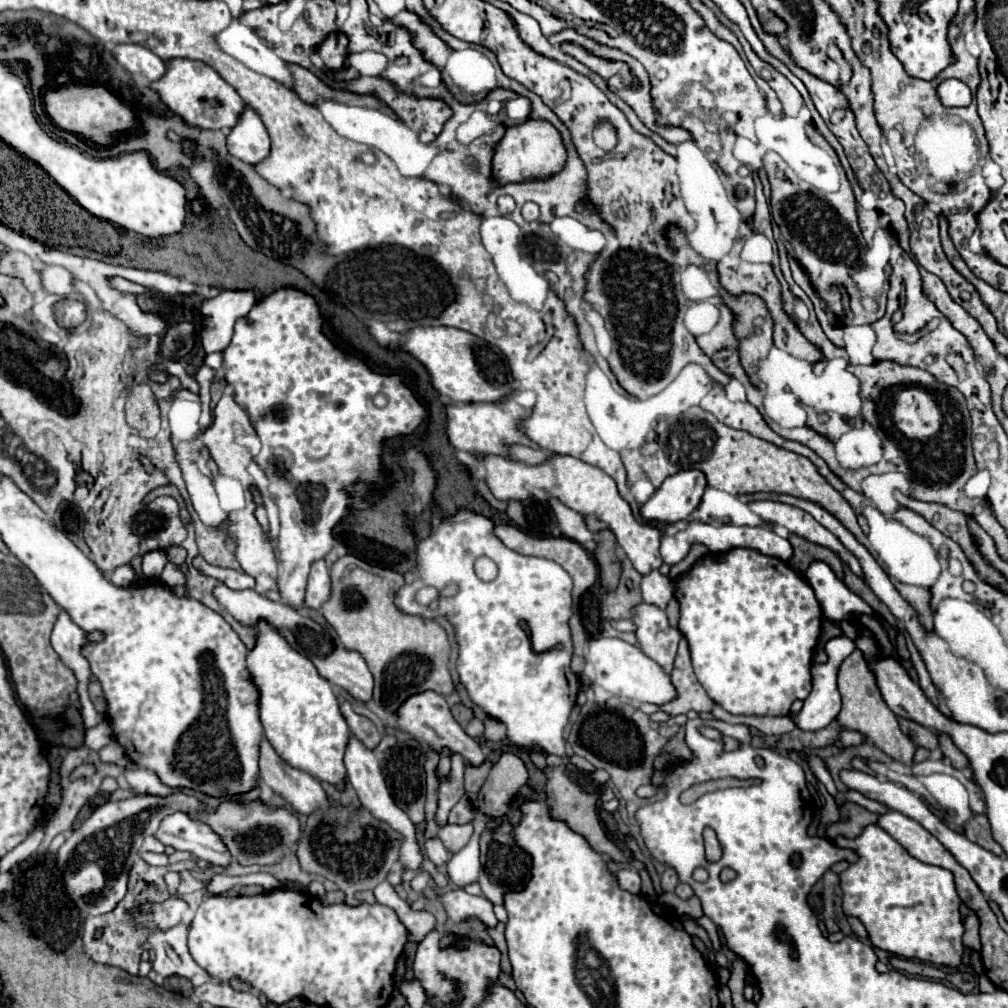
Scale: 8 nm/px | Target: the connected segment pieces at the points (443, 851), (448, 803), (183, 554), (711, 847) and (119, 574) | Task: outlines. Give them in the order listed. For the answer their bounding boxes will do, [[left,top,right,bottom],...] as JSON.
[[425,836,449,866],[435,754,465,828],[167,546,187,564],[703,828,721,862],[109,564,135,586]]

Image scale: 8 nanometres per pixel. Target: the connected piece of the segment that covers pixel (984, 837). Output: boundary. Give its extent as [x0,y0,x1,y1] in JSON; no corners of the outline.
[963,814,1003,856]

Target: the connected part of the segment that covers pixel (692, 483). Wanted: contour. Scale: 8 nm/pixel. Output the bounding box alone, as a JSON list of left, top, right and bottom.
[641,470,707,524]

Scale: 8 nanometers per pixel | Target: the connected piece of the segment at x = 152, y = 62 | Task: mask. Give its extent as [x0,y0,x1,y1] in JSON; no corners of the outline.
[115,44,167,82]

